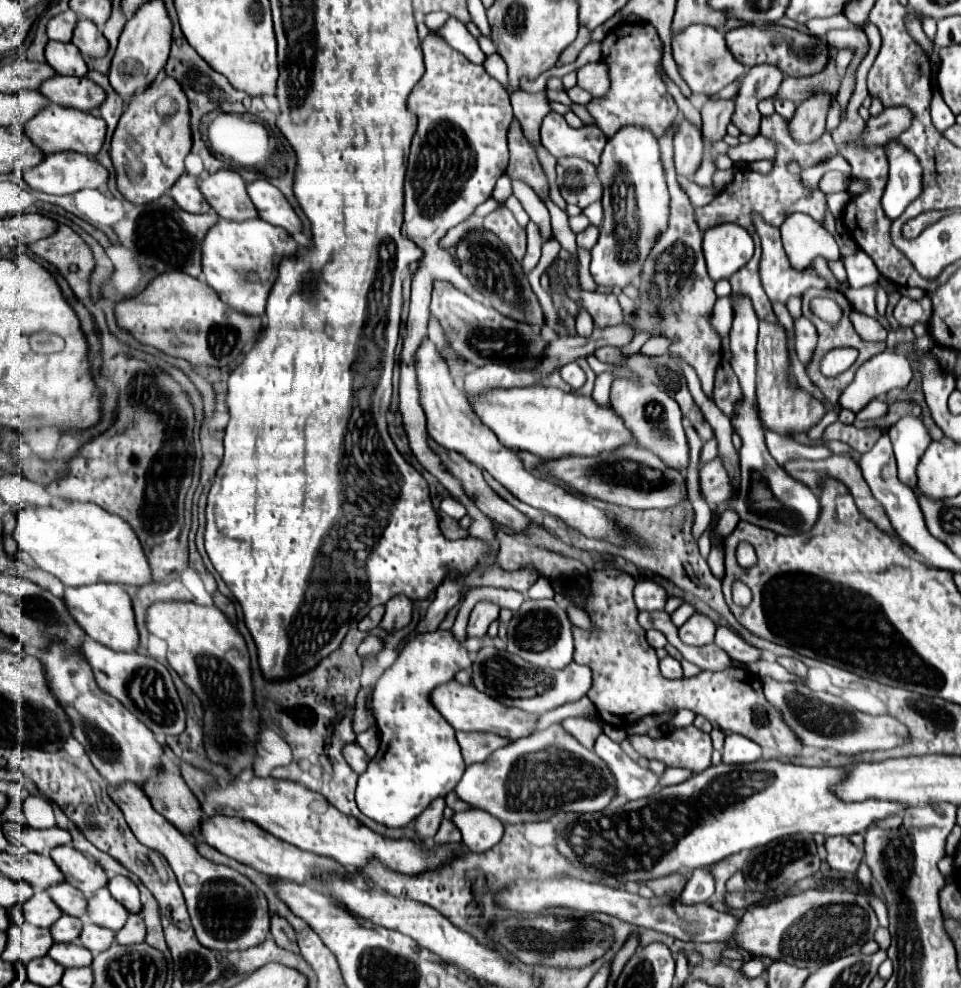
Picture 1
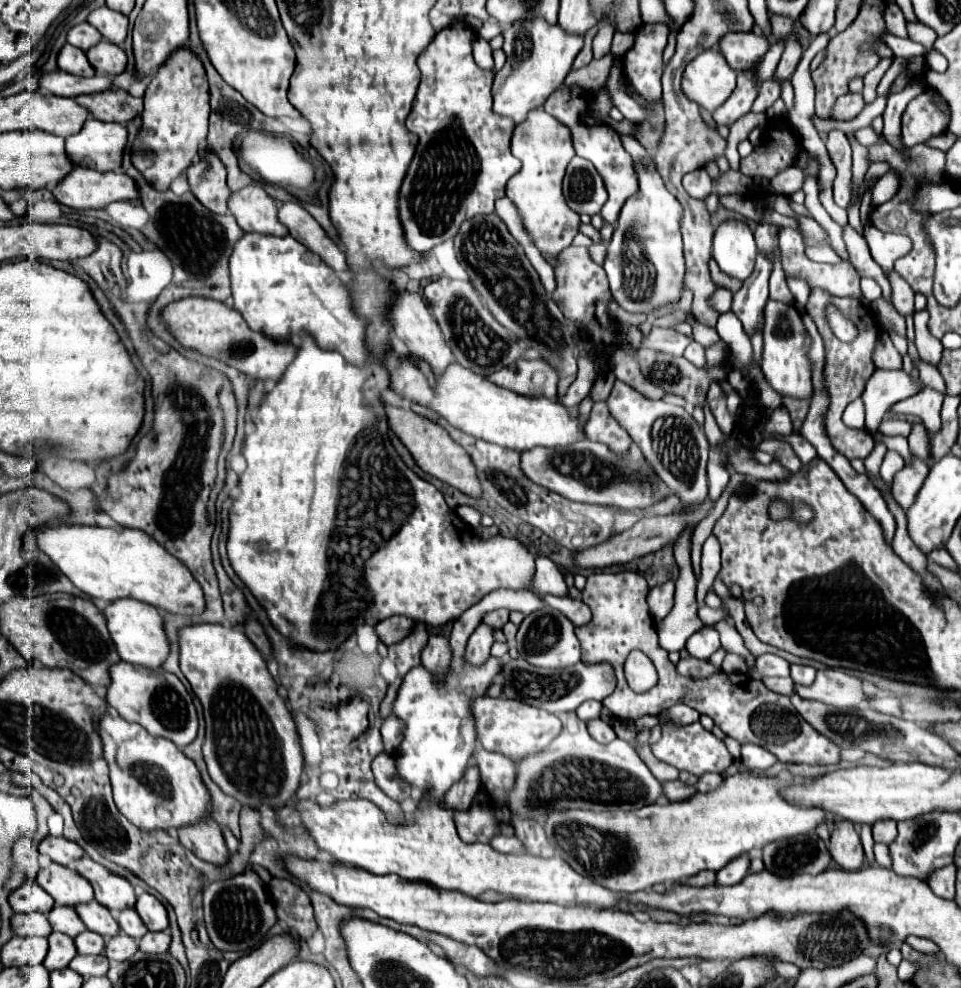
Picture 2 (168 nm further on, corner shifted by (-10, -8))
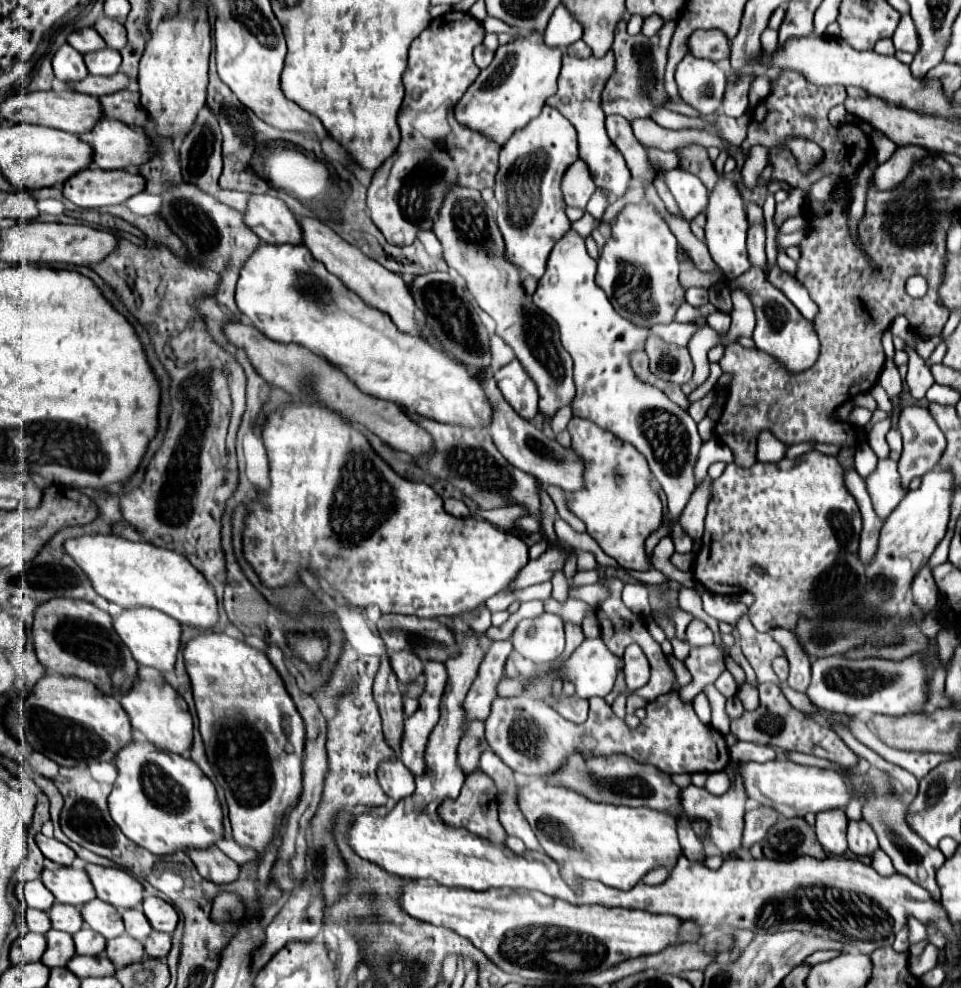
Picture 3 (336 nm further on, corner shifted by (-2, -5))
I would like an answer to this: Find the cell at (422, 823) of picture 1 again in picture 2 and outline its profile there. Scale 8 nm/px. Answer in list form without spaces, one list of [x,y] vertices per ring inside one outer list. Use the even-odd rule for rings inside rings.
[[[471,765],[471,767],[467,769],[467,773],[463,775],[463,779],[461,779],[459,783],[455,783],[455,785],[447,791],[447,795],[445,795],[445,799],[443,799],[445,809],[455,809],[455,811],[457,811],[457,809],[467,809],[467,807],[473,803],[479,787],[481,787],[479,771],[477,771],[475,765]]]

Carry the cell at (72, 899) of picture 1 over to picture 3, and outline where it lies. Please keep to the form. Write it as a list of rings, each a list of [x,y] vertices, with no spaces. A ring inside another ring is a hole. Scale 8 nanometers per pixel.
[[[99,898],[87,902],[81,908],[81,916],[83,916],[87,926],[91,926],[95,932],[103,934],[107,940],[117,938],[125,930],[121,914],[111,904],[107,904],[107,902],[99,900]]]

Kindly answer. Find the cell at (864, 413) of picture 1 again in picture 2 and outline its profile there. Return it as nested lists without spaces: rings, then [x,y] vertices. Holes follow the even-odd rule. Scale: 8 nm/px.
[[[883,419],[879,425],[879,431],[883,435],[903,435],[907,437],[911,431],[911,423],[905,419]]]

